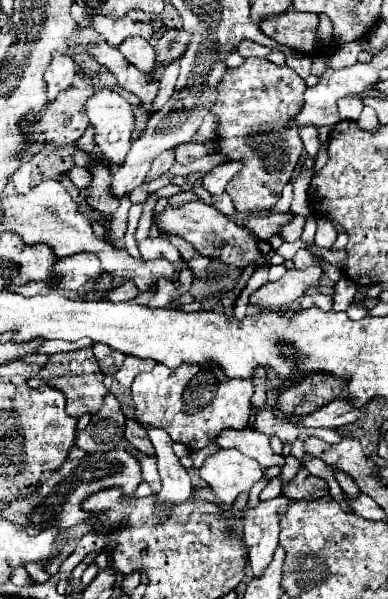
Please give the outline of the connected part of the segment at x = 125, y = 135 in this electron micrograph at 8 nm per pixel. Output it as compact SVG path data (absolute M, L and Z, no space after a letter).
M96 86L84 110L96 130L96 144L112 164L122 164L130 150L134 128L132 106L112 88Z

